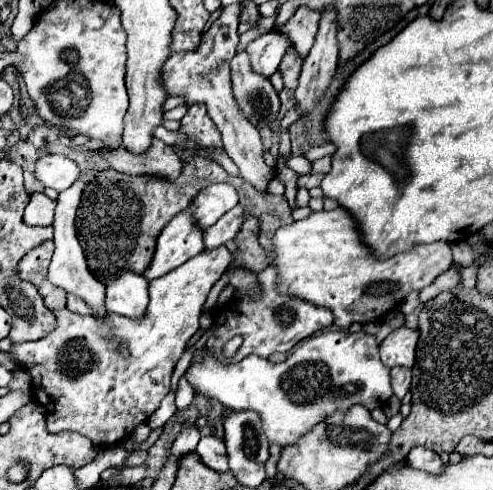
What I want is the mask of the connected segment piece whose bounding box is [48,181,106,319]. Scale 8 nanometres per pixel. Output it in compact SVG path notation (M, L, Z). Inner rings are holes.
M76 181L72 187L68 187L68 191L62 191L58 195L58 207L56 207L56 219L52 223L54 227L54 243L56 243L56 251L54 251L54 257L50 261L50 269L48 269L48 279L68 291L68 293L74 293L78 297L82 297L94 311L96 311L96 319L104 319L106 315L106 307L104 307L104 299L106 299L106 289L104 285L90 273L88 265L86 265L86 257L84 257L84 251L76 239L76 227L74 227L74 219L76 219L76 209L78 209L78 203L80 203L80 195L82 195L82 189L84 189L84 183L82 181Z

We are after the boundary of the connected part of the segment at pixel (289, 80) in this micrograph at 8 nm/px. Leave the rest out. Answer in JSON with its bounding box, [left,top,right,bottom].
[280,49,302,89]

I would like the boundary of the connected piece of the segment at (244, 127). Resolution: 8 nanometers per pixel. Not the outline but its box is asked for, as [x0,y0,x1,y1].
[164,5,270,193]

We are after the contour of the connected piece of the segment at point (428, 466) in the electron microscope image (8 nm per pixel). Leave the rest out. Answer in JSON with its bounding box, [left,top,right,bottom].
[408,447,444,473]

